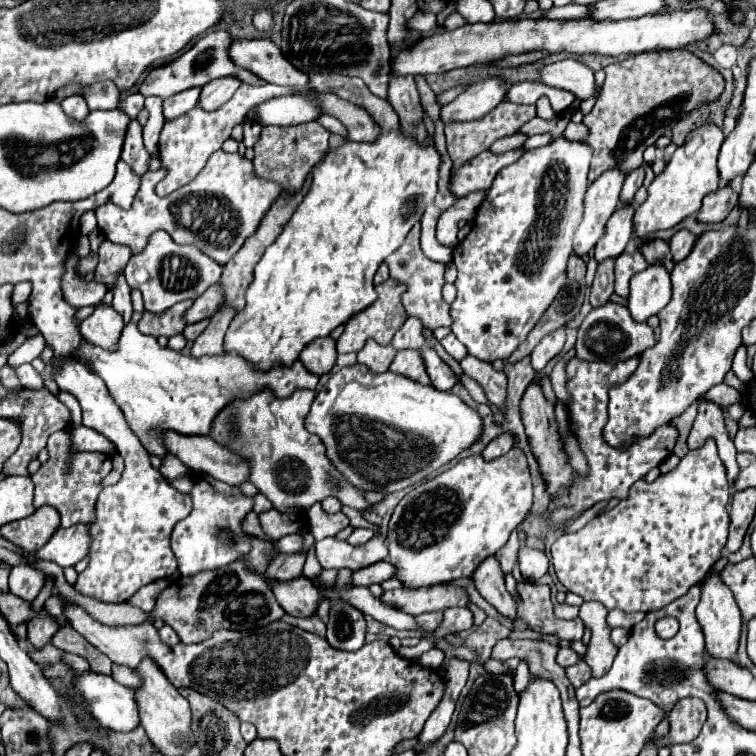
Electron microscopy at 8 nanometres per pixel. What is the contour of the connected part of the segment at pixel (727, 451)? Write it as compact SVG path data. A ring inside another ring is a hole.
M700 400L698 416L696 416L692 432L688 436L688 448L698 450L708 438L712 438L716 442L718 456L726 466L728 484L730 484L730 488L734 488L734 480L736 480L736 476L740 472L738 462L736 462L738 452L734 448L734 442L728 436L728 430L726 430L726 424L724 424L724 414L722 414L720 406Z

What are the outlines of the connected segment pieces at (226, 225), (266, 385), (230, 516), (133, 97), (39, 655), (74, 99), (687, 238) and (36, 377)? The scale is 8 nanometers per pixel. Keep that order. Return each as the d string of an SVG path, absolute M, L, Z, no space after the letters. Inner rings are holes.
M222 150L210 156L206 168L190 184L178 188L166 198L160 198L154 188L164 176L166 168L146 172L130 210L122 210L112 202L102 204L96 210L98 228L106 240L130 246L132 254L140 254L146 248L150 234L164 230L176 244L194 244L206 256L224 266L240 250L244 240L256 232L262 216L282 192L280 184L258 178L250 160Z
M132 322L124 326L124 332L120 336L116 352L106 352L106 350L92 346L84 340L80 354L90 360L94 372L106 382L110 396L122 408L132 432L140 438L146 452L152 456L158 456L158 458L164 458L168 454L168 450L164 446L164 432L172 430L172 432L184 434L184 436L208 436L214 418L232 400L238 400L238 398L244 400L244 398L250 398L262 390L270 390L276 398L288 398L294 390L300 390L300 388L314 390L318 386L318 376L310 376L306 372L306 368L302 368L300 360L294 362L294 368L274 368L274 372L254 372L254 368L250 368L250 364L246 364L246 360L242 360L240 356L194 358L194 356L184 356L182 352L170 350L170 348L160 348L154 336L146 336L146 334L138 332L136 324L132 324Z
M198 476L194 480L194 488L190 490L193 508L188 518L180 520L175 525L170 544L176 560L178 560L178 570L182 576L190 576L200 570L214 570L222 568L226 564L232 564L234 560L246 556L252 548L250 538L242 530L242 522L246 514L252 510L254 500L246 498L240 488L230 488L228 484L222 484L214 480L212 476ZM228 530L232 536L232 542L222 542L218 540L220 532Z
M138 92L130 94L128 98L118 102L118 110L126 112L126 116L130 116L130 118L136 118L136 114L142 110L142 106L144 106L144 96L138 96Z
M48 643L44 648L37 652L29 652L31 659L38 660L38 665L41 667L45 664L54 664L61 661L64 655L64 651L54 647L51 643Z
M70 96L70 98L64 98L60 102L62 110L70 116L70 118L76 118L76 120L84 120L88 116L88 108L86 108L86 100L82 100L82 96Z
M678 230L674 238L670 240L670 250L672 250L674 260L684 260L692 252L694 242L696 242L694 234L690 234L688 230Z
M23 364L16 370L16 374L23 388L37 390L44 387L41 376L31 364Z

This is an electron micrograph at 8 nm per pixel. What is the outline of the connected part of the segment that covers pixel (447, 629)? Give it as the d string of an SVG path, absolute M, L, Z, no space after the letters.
M448 608L444 610L444 618L442 624L438 626L438 632L442 636L448 636L470 628L472 628L472 612L468 608Z

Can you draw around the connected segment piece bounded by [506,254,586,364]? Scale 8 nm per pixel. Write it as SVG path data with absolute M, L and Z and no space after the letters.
M572 254L570 262L568 262L568 270L566 270L566 284L560 290L558 298L550 304L550 308L544 312L544 316L538 320L538 324L532 328L530 336L510 354L510 358L506 362L514 364L514 362L530 356L534 346L544 336L548 336L550 332L566 326L566 322L570 322L580 312L580 306L582 306L582 300L584 300L584 292L586 292L584 274L586 274L584 260L578 260L578 256Z

